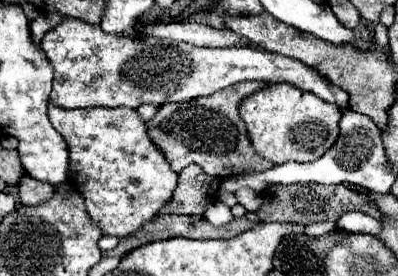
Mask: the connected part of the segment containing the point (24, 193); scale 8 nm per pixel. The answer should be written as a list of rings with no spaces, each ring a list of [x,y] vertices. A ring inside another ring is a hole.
[[[28,175],[22,177],[20,187],[18,187],[18,195],[24,205],[40,205],[40,203],[48,201],[54,195],[54,191],[56,191],[54,185],[50,185],[46,181],[38,181],[38,185],[36,185],[36,181]]]

